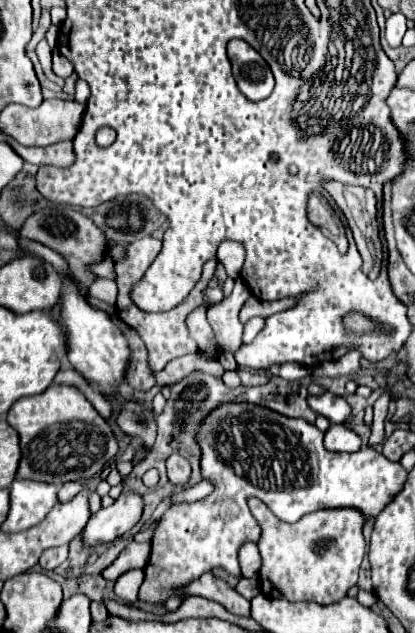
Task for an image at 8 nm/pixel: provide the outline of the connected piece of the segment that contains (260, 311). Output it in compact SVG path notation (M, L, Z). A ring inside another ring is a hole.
M251 296L243 308L241 308L241 322L247 322L249 318L253 316L271 316L271 314L277 314L281 310L287 310L287 308L293 308L297 304L297 298L283 298L283 300L259 300L255 296Z

